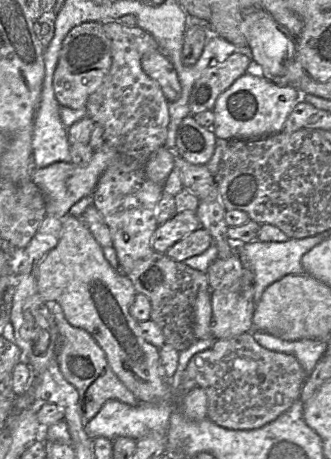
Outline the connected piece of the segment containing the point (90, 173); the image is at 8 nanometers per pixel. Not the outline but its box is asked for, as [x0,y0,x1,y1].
[31,143,119,219]

